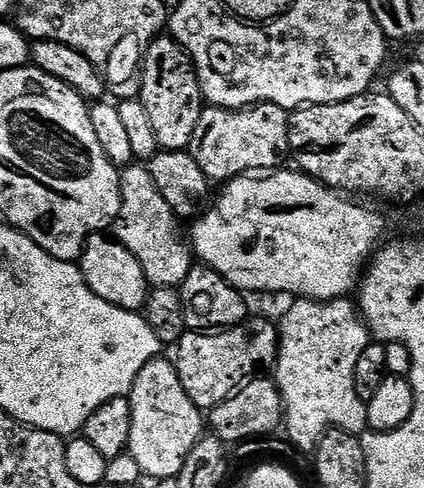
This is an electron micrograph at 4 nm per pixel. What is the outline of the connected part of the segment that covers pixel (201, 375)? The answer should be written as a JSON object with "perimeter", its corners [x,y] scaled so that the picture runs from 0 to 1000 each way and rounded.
{"perimeter":[[[597,654],[566,662],[557,670],[535,670],[502,682],[441,678],[420,697],[415,705],[420,770],[434,789],[434,805],[443,805],[448,820],[472,838],[500,838],[509,830],[519,830],[542,816],[564,793],[620,764],[634,762],[649,750],[656,738],[658,672],[644,660],[637,664],[627,654]]]}

